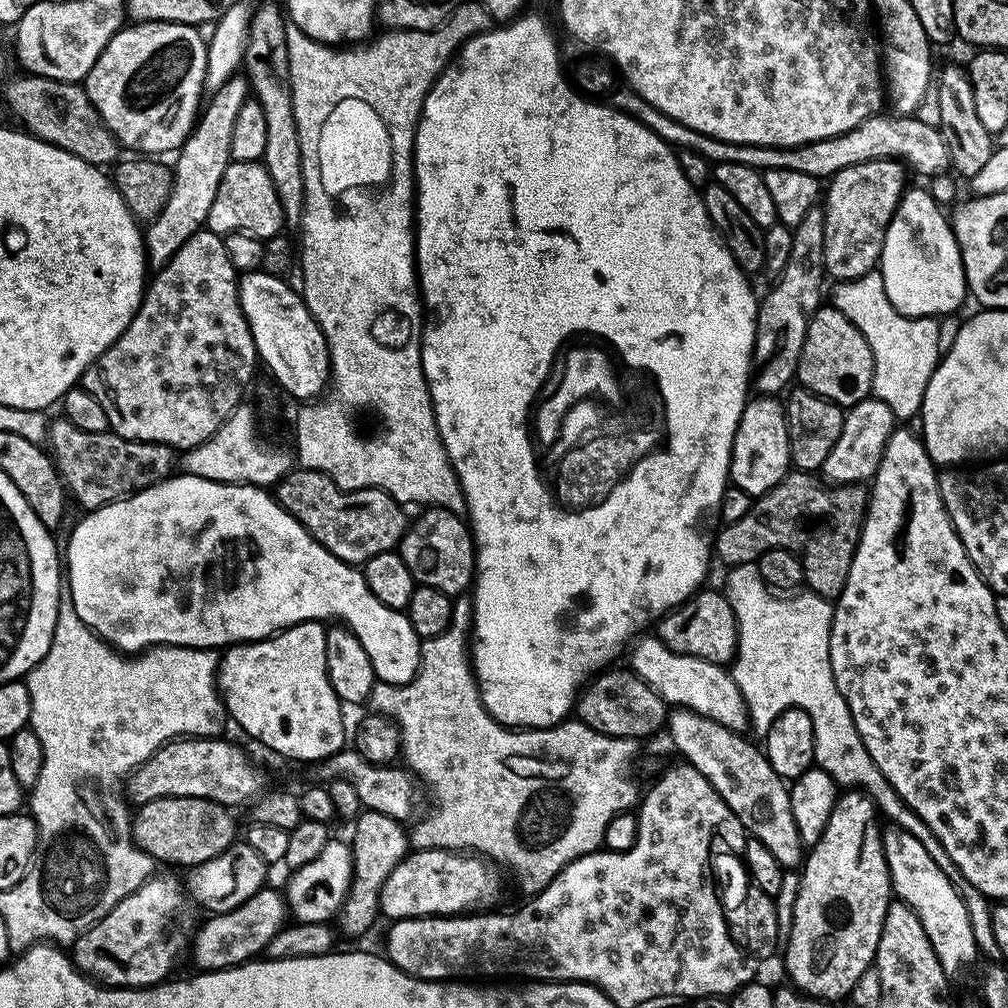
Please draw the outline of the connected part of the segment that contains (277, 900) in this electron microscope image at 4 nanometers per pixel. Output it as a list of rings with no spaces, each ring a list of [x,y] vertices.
[[[271,886],[260,889],[258,894],[254,894],[242,906],[238,906],[229,912],[218,912],[207,917],[208,921],[201,923],[196,929],[195,936],[190,941],[190,956],[197,964],[200,972],[217,972],[223,968],[233,968],[235,964],[246,964],[249,960],[255,960],[267,949],[268,943],[289,923],[290,913],[283,895],[280,896]]]

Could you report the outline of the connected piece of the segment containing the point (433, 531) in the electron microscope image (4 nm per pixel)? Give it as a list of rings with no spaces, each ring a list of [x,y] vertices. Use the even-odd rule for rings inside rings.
[[[431,506],[421,512],[424,513],[409,523],[404,537],[400,539],[398,551],[402,562],[410,566],[410,574],[416,579],[417,585],[425,584],[434,590],[442,590],[442,594],[453,598],[467,593],[474,584],[476,550],[465,517],[455,516],[445,508]]]

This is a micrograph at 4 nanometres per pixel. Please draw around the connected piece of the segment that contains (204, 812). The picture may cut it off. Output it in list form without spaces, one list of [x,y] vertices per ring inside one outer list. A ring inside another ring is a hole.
[[[171,796],[170,798],[154,798],[150,802],[141,804],[135,809],[132,818],[132,840],[147,854],[147,856],[152,857],[153,860],[159,862],[161,865],[176,866],[172,864],[181,864],[181,866],[184,867],[184,870],[191,870],[202,862],[210,862],[210,858],[218,858],[218,854],[222,854],[222,852],[230,847],[231,844],[237,843],[236,820],[228,812],[231,811],[229,811],[225,805],[214,802],[213,800],[207,800],[206,798],[178,798],[177,796]]]

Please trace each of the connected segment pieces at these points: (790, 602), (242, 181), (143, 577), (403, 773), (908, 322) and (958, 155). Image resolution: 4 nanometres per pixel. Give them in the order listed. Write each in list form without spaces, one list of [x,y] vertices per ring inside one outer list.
[[[755,563],[737,564],[729,567],[727,572],[726,595],[736,615],[736,658],[730,665],[730,673],[748,707],[751,731],[756,731],[758,737],[764,738],[771,723],[787,708],[804,710],[813,720],[815,767],[826,770],[826,774],[830,774],[830,778],[834,778],[841,789],[868,793],[885,821],[888,819],[895,827],[910,830],[910,834],[914,834],[914,838],[926,846],[930,858],[938,862],[942,874],[950,878],[962,902],[966,902],[977,949],[983,955],[985,952],[992,956],[988,958],[999,957],[1000,947],[994,938],[993,905],[989,897],[980,893],[964,877],[962,870],[954,866],[950,854],[946,854],[946,846],[934,838],[934,830],[930,830],[930,826],[926,826],[926,822],[922,822],[922,818],[918,818],[918,814],[914,814],[914,810],[902,802],[898,790],[890,786],[886,774],[882,774],[874,758],[870,758],[854,726],[850,706],[846,706],[846,698],[842,698],[830,666],[833,601],[817,596],[811,590],[777,594],[760,577]]]
[[[233,160],[228,164],[226,174],[222,174],[222,182],[218,182],[218,194],[214,194],[214,202],[210,206],[207,231],[221,238],[229,236],[231,232],[245,232],[265,241],[271,236],[281,235],[285,224],[278,193],[274,191],[274,182],[270,182],[270,174],[264,169],[263,163],[258,160]]]
[[[173,474],[167,480],[160,480],[133,496],[124,496],[121,500],[110,502],[101,508],[93,508],[83,513],[84,517],[72,528],[68,536],[68,556],[66,552],[66,590],[72,595],[74,610],[78,610],[78,618],[86,622],[97,636],[101,636],[107,644],[125,654],[139,654],[146,648],[157,644],[173,644],[183,648],[223,649],[225,646],[243,644],[254,640],[263,640],[283,629],[301,624],[307,620],[328,622],[331,616],[337,616],[341,625],[347,626],[362,642],[366,654],[370,654],[370,662],[374,666],[374,674],[381,684],[409,684],[416,676],[420,663],[420,644],[414,642],[414,633],[407,618],[388,620],[390,609],[374,594],[370,594],[370,586],[366,586],[366,578],[359,567],[339,560],[330,550],[326,550],[299,524],[287,510],[274,499],[271,491],[255,484],[223,484],[217,480],[207,480],[201,476]]]
[[[352,746],[341,748],[339,752],[335,752],[333,756],[327,756],[318,764],[320,776],[324,779],[321,781],[342,780],[350,782],[350,786],[354,786],[354,791],[358,794],[361,805],[367,811],[386,814],[395,820],[408,822],[408,819],[411,821],[417,815],[417,813],[415,814],[416,807],[420,804],[420,792],[416,789],[418,780],[408,771],[407,767],[396,767],[395,763],[372,764]]]
[[[873,270],[862,274],[853,280],[841,280],[835,285],[836,289],[830,292],[831,307],[837,308],[870,342],[870,350],[874,354],[874,378],[872,379],[872,396],[875,399],[886,402],[890,406],[893,417],[900,422],[908,422],[908,419],[919,417],[920,408],[924,405],[926,386],[934,374],[936,365],[940,363],[942,344],[940,348],[940,324],[939,319],[930,316],[907,316],[898,310],[886,298],[886,286],[882,282],[882,274],[879,270]]]
[[[948,64],[935,77],[934,92],[936,88],[936,112],[940,115],[938,127],[942,138],[948,147],[948,158],[955,175],[970,178],[982,170],[984,164],[990,159],[994,147],[994,136],[982,126],[974,107],[974,90],[968,77],[967,67]]]

